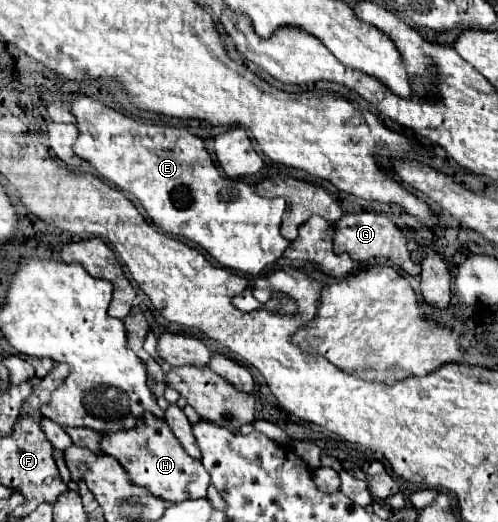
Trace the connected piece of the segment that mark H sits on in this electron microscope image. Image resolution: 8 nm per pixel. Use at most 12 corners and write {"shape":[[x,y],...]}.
{"shape":[[148,412],[100,446],[166,502],[206,496],[210,476]]}

